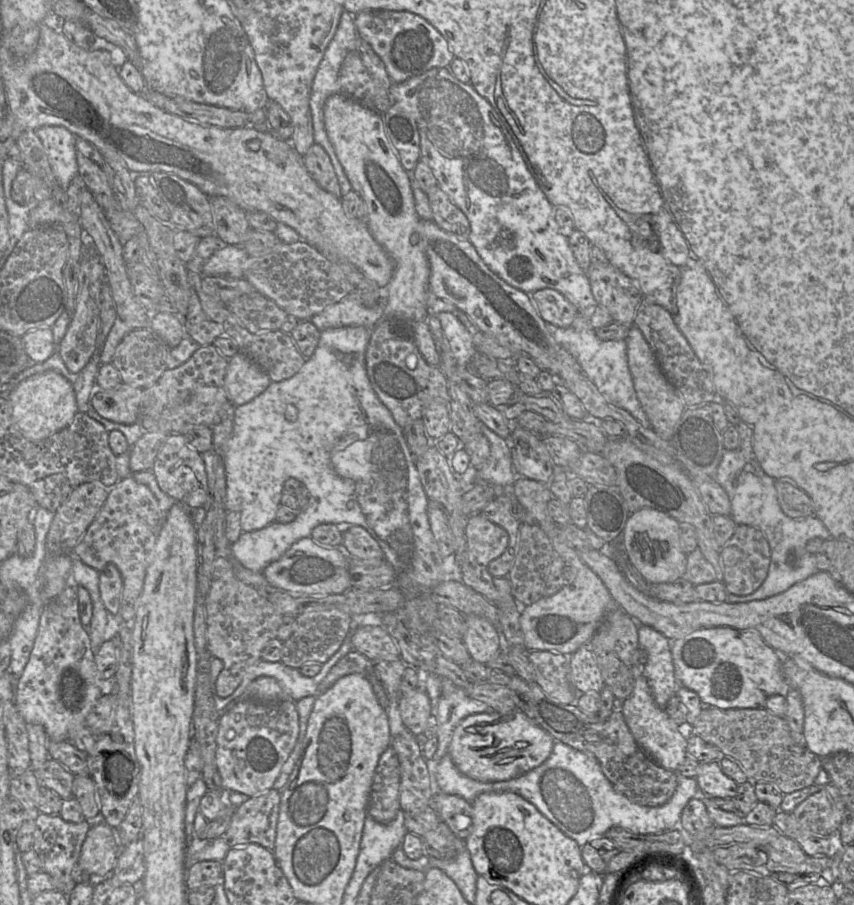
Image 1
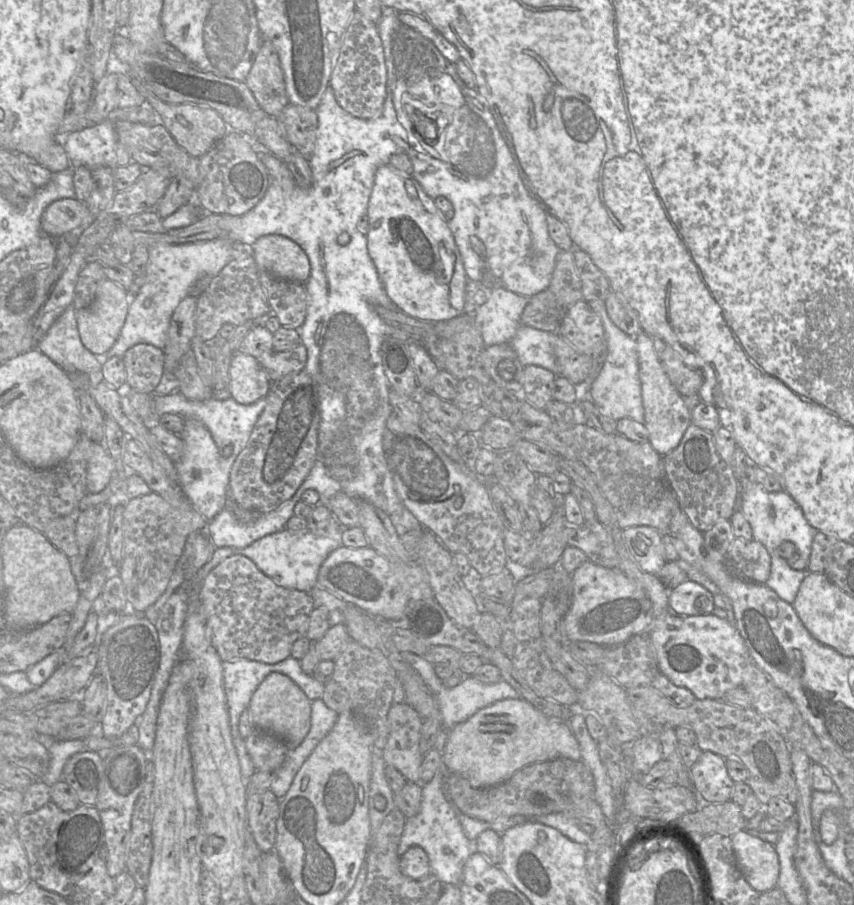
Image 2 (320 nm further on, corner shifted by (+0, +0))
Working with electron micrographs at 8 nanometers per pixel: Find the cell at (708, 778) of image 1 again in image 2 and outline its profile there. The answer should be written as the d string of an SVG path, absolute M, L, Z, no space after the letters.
M702 751L689 769L692 787L704 803L718 804L731 800L735 782L726 768L726 758L711 751Z

